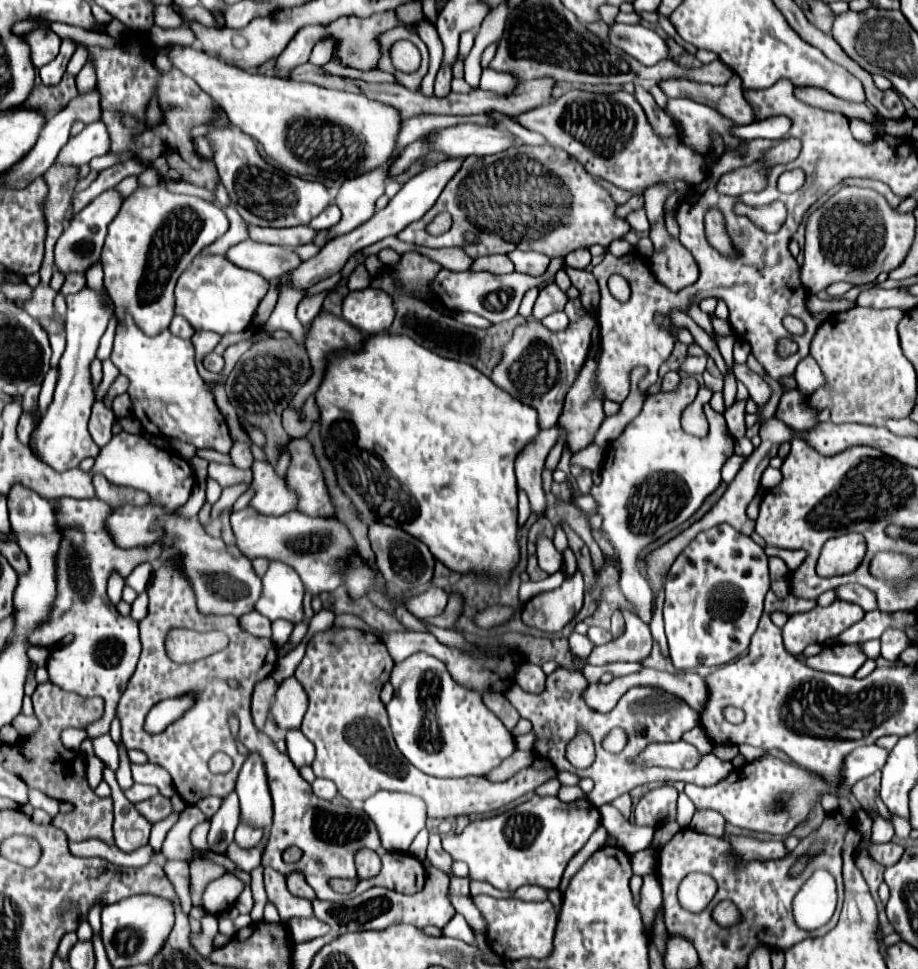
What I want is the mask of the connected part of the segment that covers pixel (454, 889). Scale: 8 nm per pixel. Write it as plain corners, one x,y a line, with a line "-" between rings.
450,875
450,893
452,895
470,895
470,879

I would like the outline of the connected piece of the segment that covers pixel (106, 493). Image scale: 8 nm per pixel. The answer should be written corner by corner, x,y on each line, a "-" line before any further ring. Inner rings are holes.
98,473
92,477
92,485
94,485
94,489
96,489
96,497
102,499
102,501
106,501
106,503
112,505
112,507
118,507
118,505
122,505
122,503
144,505
146,499
148,499
146,493
142,493
142,491
116,489
114,485
110,485
110,483
106,481
106,477
102,477
102,475
98,475

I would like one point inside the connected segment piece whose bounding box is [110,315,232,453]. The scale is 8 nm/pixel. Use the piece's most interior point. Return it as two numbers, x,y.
169,398

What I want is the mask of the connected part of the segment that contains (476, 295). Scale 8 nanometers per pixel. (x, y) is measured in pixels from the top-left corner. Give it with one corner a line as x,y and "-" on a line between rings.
552,259
550,267
546,269
544,275
540,277
532,277
532,275
522,275
522,273
510,273
510,275
492,275
492,273
470,273
470,271
462,271
462,273
454,273
448,269
442,269
432,285
432,293
438,301
442,301
444,307
448,307
450,311
458,313
458,311
470,311
476,313
484,319
488,319
490,323
500,323
506,319
512,319
518,313
518,307
522,303
522,297
528,289
538,289
542,283
546,283
548,279
552,279
556,275
556,271
560,269
560,265
556,263
556,259

